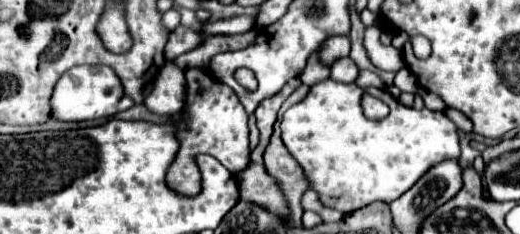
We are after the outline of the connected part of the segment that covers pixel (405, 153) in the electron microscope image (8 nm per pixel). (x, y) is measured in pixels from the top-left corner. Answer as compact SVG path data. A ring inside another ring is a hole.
M335 79L319 81L317 85L311 87L309 95L301 103L289 107L283 115L281 131L283 131L285 147L305 169L305 175L311 181L311 189L321 195L323 205L337 209L341 213L351 213L375 201L391 203L397 197L401 197L405 191L409 191L415 185L415 181L427 169L431 169L431 165L437 165L443 159L459 159L461 154L457 127L445 113L431 111L427 107L417 111L413 107L401 105L385 89L375 89L375 87L361 89L357 83L347 85ZM365 93L371 93L373 97L387 101L391 113L381 121L367 119L361 107L361 97Z

